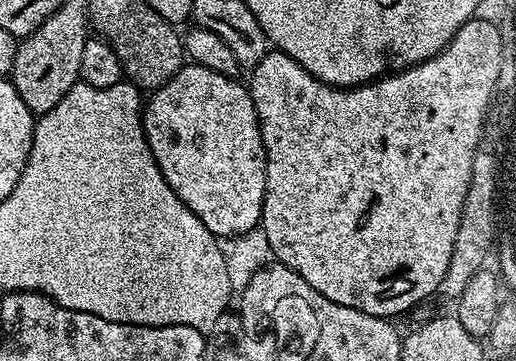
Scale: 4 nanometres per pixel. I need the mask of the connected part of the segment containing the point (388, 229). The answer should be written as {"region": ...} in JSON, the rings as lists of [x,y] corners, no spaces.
{"region":[[[480,18],[467,21],[451,43],[427,62],[416,64],[414,68],[402,68],[396,74],[386,74],[380,80],[360,84],[358,88],[334,88],[332,84],[325,84],[303,70],[303,66],[299,66],[299,62],[295,62],[295,58],[285,52],[266,52],[265,57],[251,69],[250,76],[253,77],[247,80],[247,87],[257,111],[257,120],[261,124],[265,147],[265,197],[259,228],[266,234],[272,255],[299,274],[307,286],[319,290],[323,298],[331,298],[331,302],[339,302],[339,306],[351,306],[351,310],[359,310],[363,314],[394,318],[400,312],[415,307],[420,300],[427,299],[432,292],[436,293],[451,262],[455,234],[459,230],[459,218],[467,198],[484,118],[497,91],[500,64],[499,30],[493,21]]]}

